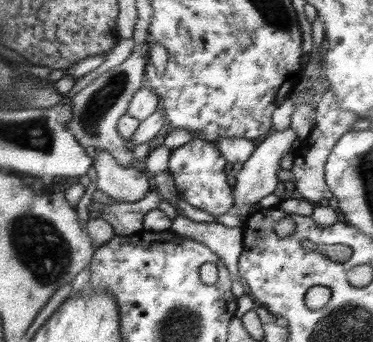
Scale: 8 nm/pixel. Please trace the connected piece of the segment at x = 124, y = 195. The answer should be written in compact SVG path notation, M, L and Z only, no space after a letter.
M99 148L93 159L96 190L119 202L136 202L150 192L144 172L135 167L120 166L110 151Z

